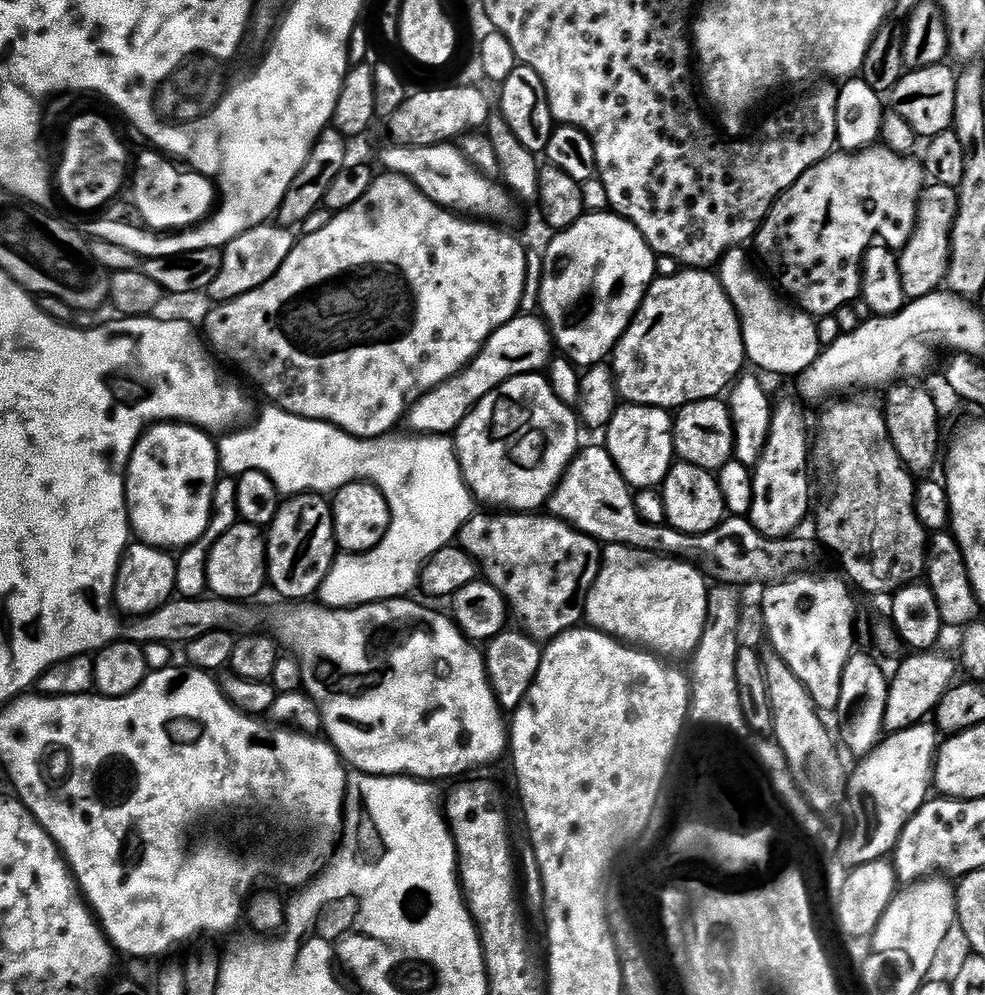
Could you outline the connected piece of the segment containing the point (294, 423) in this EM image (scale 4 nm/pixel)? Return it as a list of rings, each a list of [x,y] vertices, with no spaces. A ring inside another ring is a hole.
[[[268,406],[249,428],[236,431],[229,431],[218,440],[220,470],[229,477],[238,478],[247,472],[261,472],[266,474],[266,478],[270,478],[270,482],[274,482],[284,498],[301,496],[304,492],[324,494],[327,493],[328,484],[339,486],[353,482],[370,483],[386,498],[390,506],[390,526],[382,542],[378,542],[378,546],[374,546],[374,550],[369,552],[337,555],[330,574],[326,574],[318,593],[319,603],[325,608],[362,606],[366,603],[364,592],[368,592],[367,599],[372,602],[398,600],[412,594],[412,591],[415,593],[420,583],[420,573],[428,559],[438,554],[438,550],[449,547],[459,537],[465,522],[474,514],[474,497],[464,481],[456,457],[455,443],[447,435],[408,434],[405,440],[361,440],[332,424],[321,420],[307,420],[275,406]]]

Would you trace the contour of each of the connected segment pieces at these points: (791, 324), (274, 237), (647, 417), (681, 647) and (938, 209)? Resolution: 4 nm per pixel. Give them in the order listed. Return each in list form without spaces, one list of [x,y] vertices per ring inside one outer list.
[[[740,246],[729,248],[718,261],[718,275],[720,284],[726,290],[740,319],[747,363],[761,368],[756,369],[761,373],[773,372],[776,376],[799,377],[800,373],[805,372],[818,359],[822,351],[818,342],[816,320],[804,309],[795,307],[787,299],[781,298],[777,289],[771,283],[768,285],[752,269],[744,251]]]
[[[269,222],[259,224],[226,244],[222,251],[221,270],[206,289],[215,303],[224,303],[264,285],[282,266],[296,241],[295,233],[285,225]]]
[[[625,403],[617,407],[606,427],[606,447],[622,478],[633,489],[656,490],[664,483],[674,463],[676,447],[672,437],[673,417],[663,408]]]
[[[609,544],[603,549],[602,563],[600,565],[600,572],[596,575],[596,580],[592,583],[592,589],[588,591],[588,597],[584,599],[584,620],[587,621],[591,627],[596,628],[600,632],[604,632],[607,636],[614,636],[618,640],[627,642],[632,646],[639,646],[645,650],[651,650],[657,654],[661,654],[666,658],[676,658],[672,656],[684,656],[695,653],[698,642],[702,642],[702,634],[704,627],[708,621],[708,589],[710,587],[709,581],[706,582],[705,573],[701,571],[695,563],[689,562],[684,558],[669,558],[664,554],[657,554],[654,552],[644,552],[641,548],[628,548],[625,544]]]
[[[929,183],[920,193],[917,206],[916,228],[904,248],[899,249],[902,290],[909,301],[923,298],[937,291],[945,283],[946,269],[950,259],[949,238],[956,223],[957,189]]]

